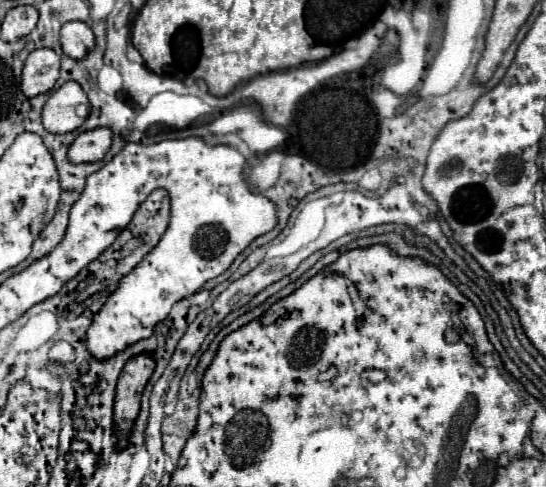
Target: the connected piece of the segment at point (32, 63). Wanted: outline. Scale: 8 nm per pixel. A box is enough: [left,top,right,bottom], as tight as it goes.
[21,48,59,98]

